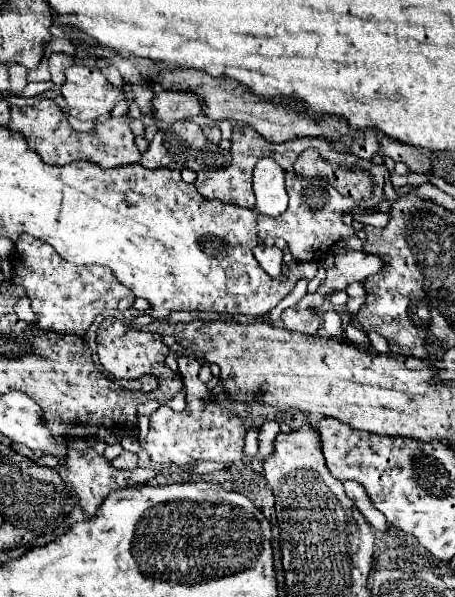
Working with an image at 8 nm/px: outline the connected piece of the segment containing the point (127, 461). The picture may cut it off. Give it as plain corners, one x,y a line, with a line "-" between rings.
123,451
119,457
115,457
111,461
111,465
115,469
135,469
137,467
137,455
135,453
129,453
129,451

